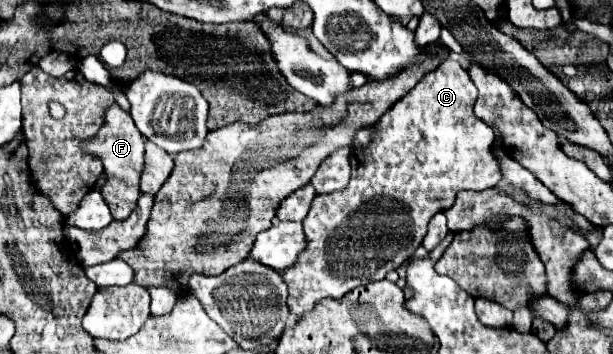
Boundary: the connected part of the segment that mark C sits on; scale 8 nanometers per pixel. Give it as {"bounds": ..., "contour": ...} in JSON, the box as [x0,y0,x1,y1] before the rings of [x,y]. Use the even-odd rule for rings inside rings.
{"bounds":[282,58,502,316],"contour":[[[446,58],[436,70],[428,72],[404,98],[400,98],[376,124],[376,140],[372,140],[372,144],[368,146],[368,150],[360,150],[360,152],[352,152],[352,178],[350,178],[350,184],[344,188],[344,190],[338,190],[338,192],[330,192],[330,194],[318,194],[314,198],[314,204],[308,212],[308,216],[304,218],[304,236],[308,240],[306,244],[306,250],[300,254],[300,260],[296,260],[296,264],[288,270],[282,272],[282,280],[288,284],[288,308],[294,316],[304,316],[306,312],[310,312],[314,308],[316,302],[324,300],[324,298],[342,298],[346,292],[350,292],[352,288],[356,286],[362,286],[362,284],[370,284],[370,282],[376,282],[376,280],[384,280],[384,276],[390,272],[390,270],[396,270],[400,264],[404,264],[406,260],[410,260],[414,256],[414,252],[420,248],[422,244],[422,238],[426,234],[426,226],[430,222],[430,218],[436,214],[436,212],[444,212],[448,210],[454,200],[456,200],[456,194],[462,192],[462,190],[486,190],[490,186],[496,186],[502,176],[500,176],[500,162],[496,160],[494,152],[492,152],[492,146],[494,146],[494,130],[484,124],[482,120],[476,118],[474,114],[474,102],[476,102],[476,86],[472,84],[468,72],[460,66],[460,62],[452,60],[452,58]]]}

